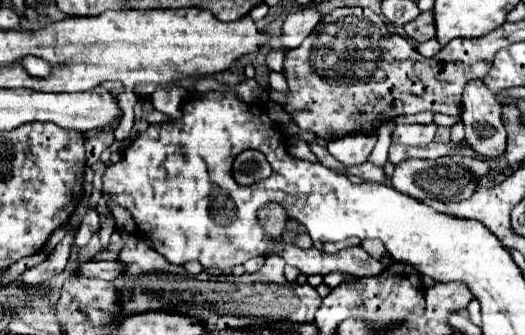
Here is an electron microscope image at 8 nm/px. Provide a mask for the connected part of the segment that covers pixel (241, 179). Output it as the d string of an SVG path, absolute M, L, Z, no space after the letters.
M246 149L234 159L232 177L238 185L252 185L258 179L268 177L272 171L266 155L256 149Z

